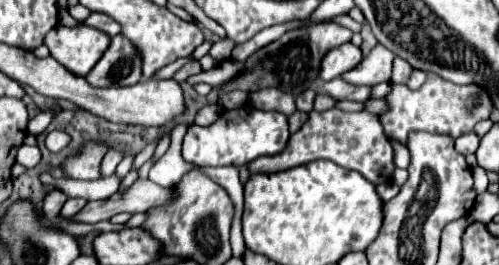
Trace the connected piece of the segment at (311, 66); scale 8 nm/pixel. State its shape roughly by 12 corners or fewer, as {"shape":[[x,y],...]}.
{"shape":[[336,22],[288,30],[246,60],[222,90],[318,82],[324,54],[352,32]]}

